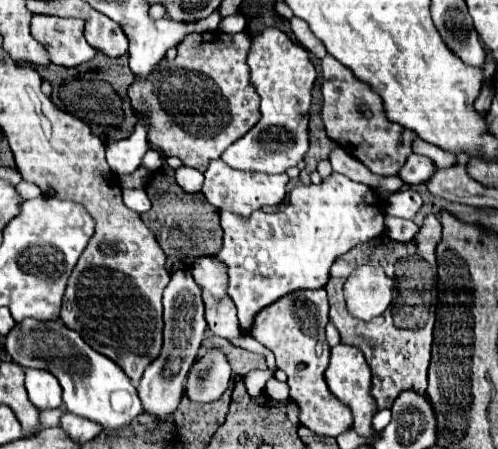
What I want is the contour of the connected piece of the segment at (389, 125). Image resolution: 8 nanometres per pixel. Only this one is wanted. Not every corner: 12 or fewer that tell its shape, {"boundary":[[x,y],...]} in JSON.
{"boundary":[[322,59],[322,121],[376,175],[398,175],[414,131],[360,109],[360,79]]}

